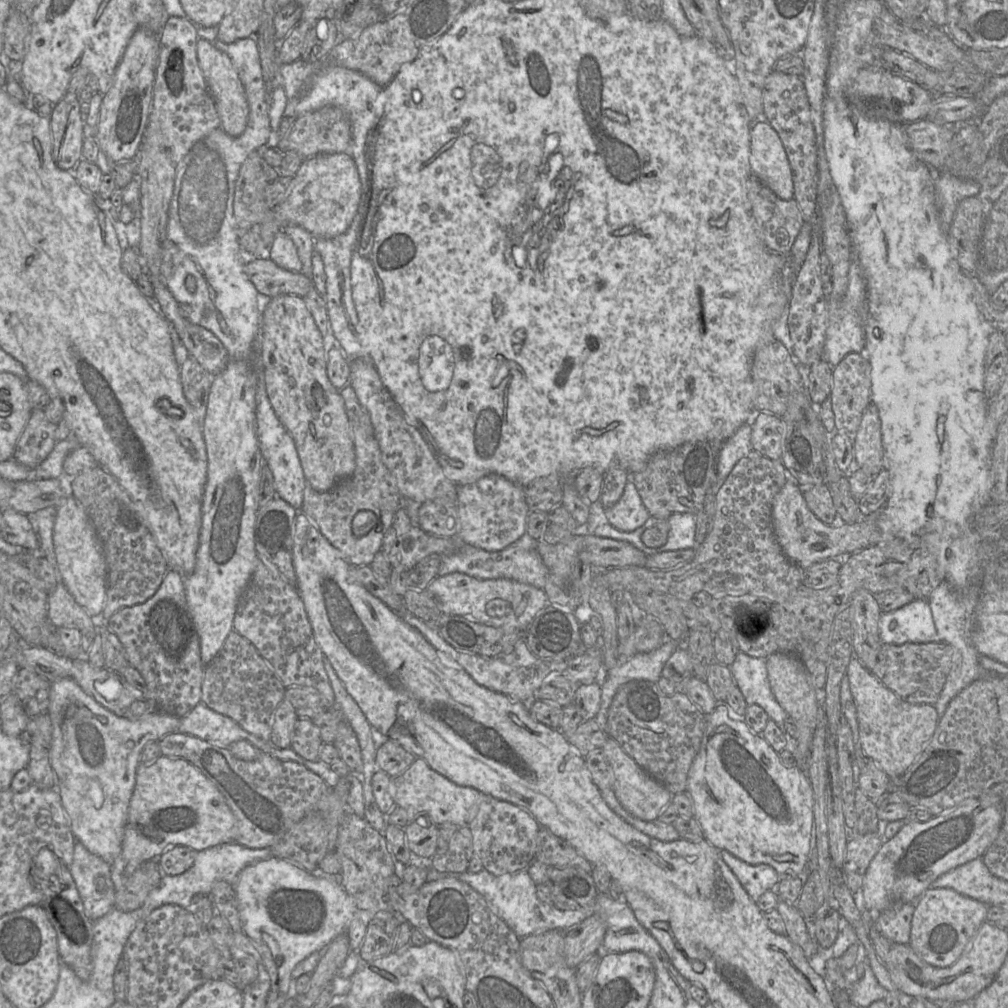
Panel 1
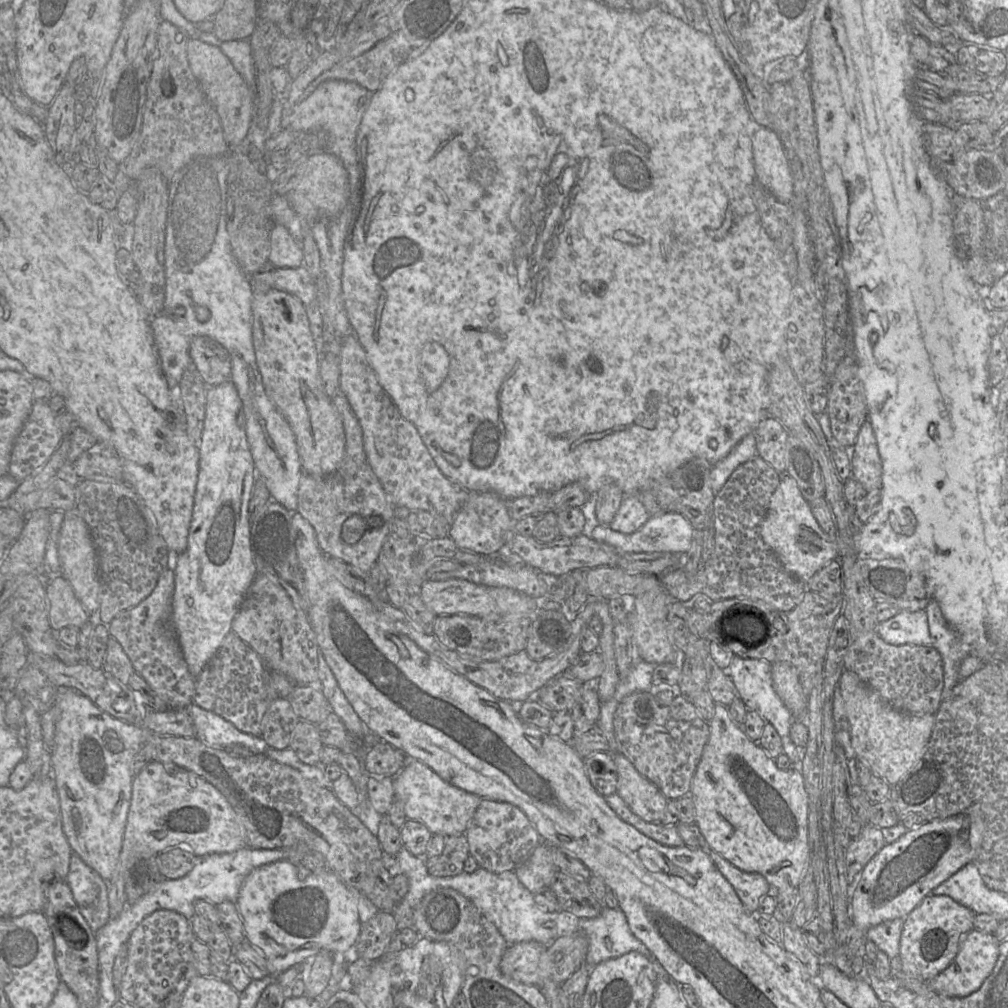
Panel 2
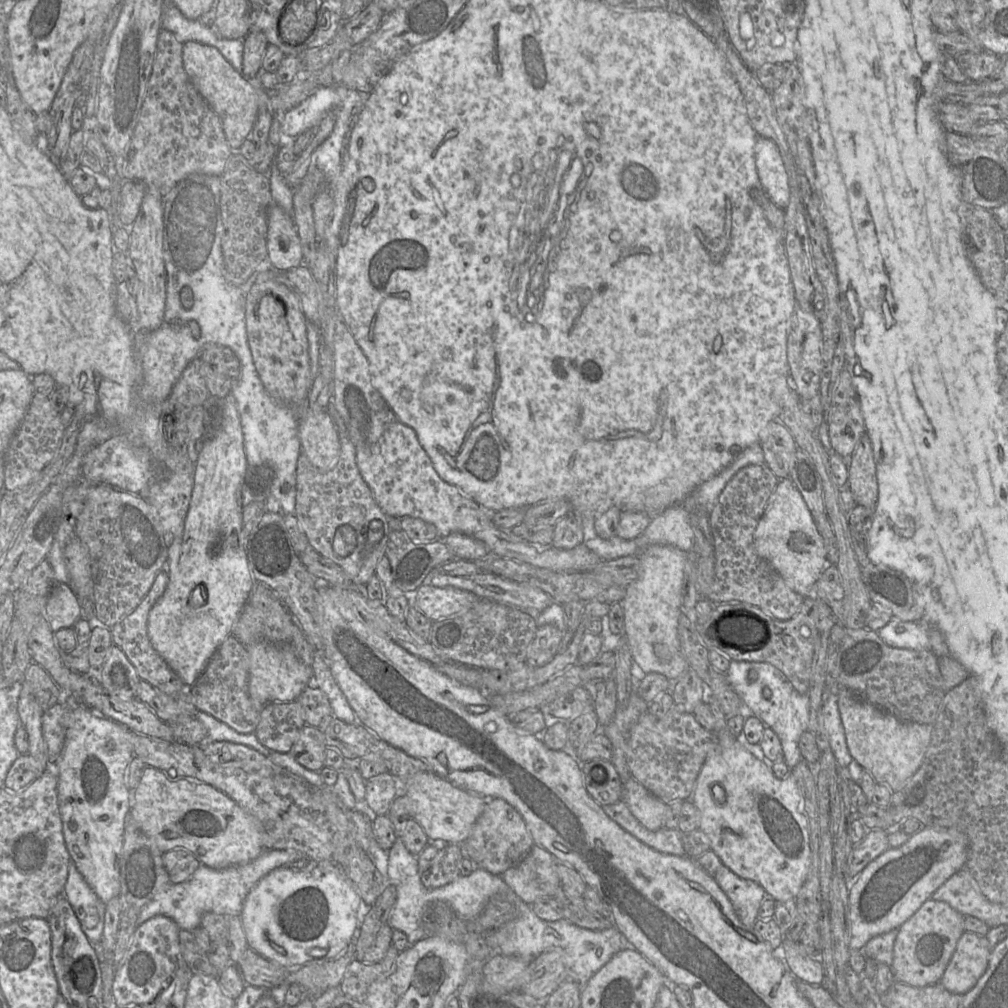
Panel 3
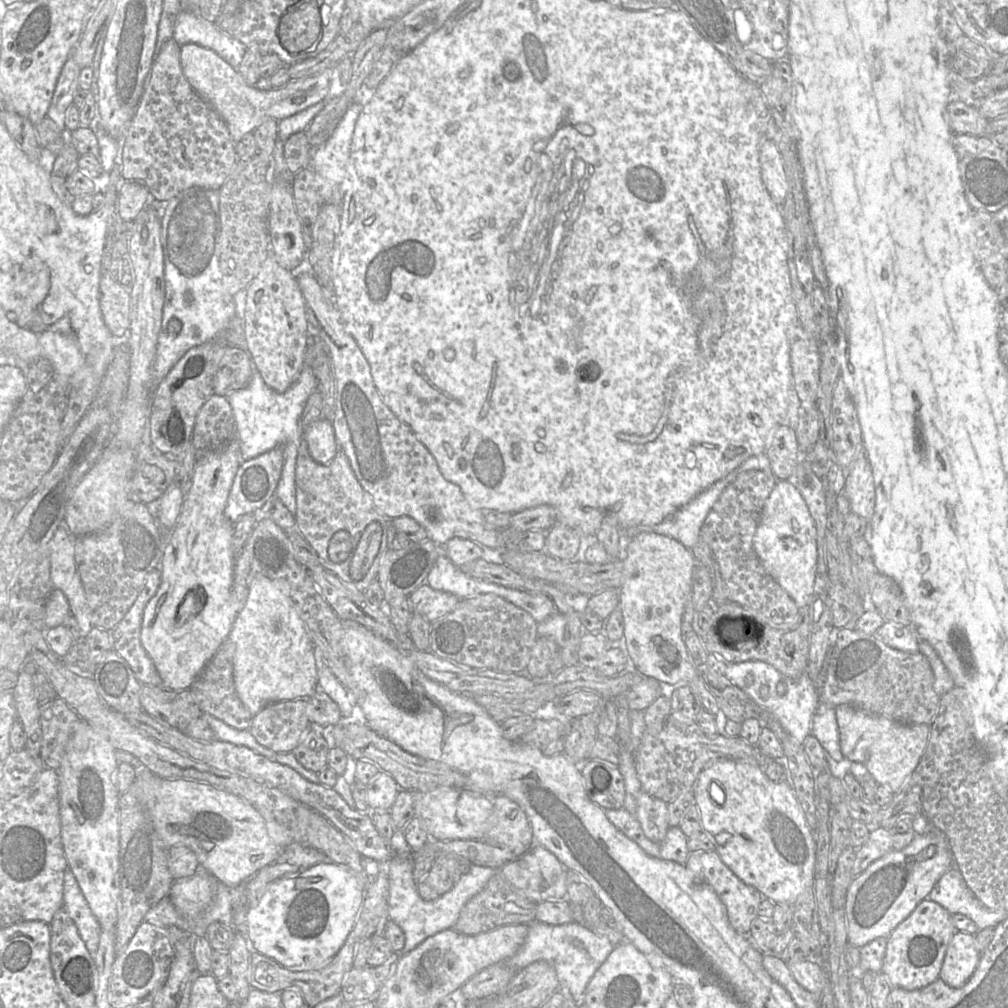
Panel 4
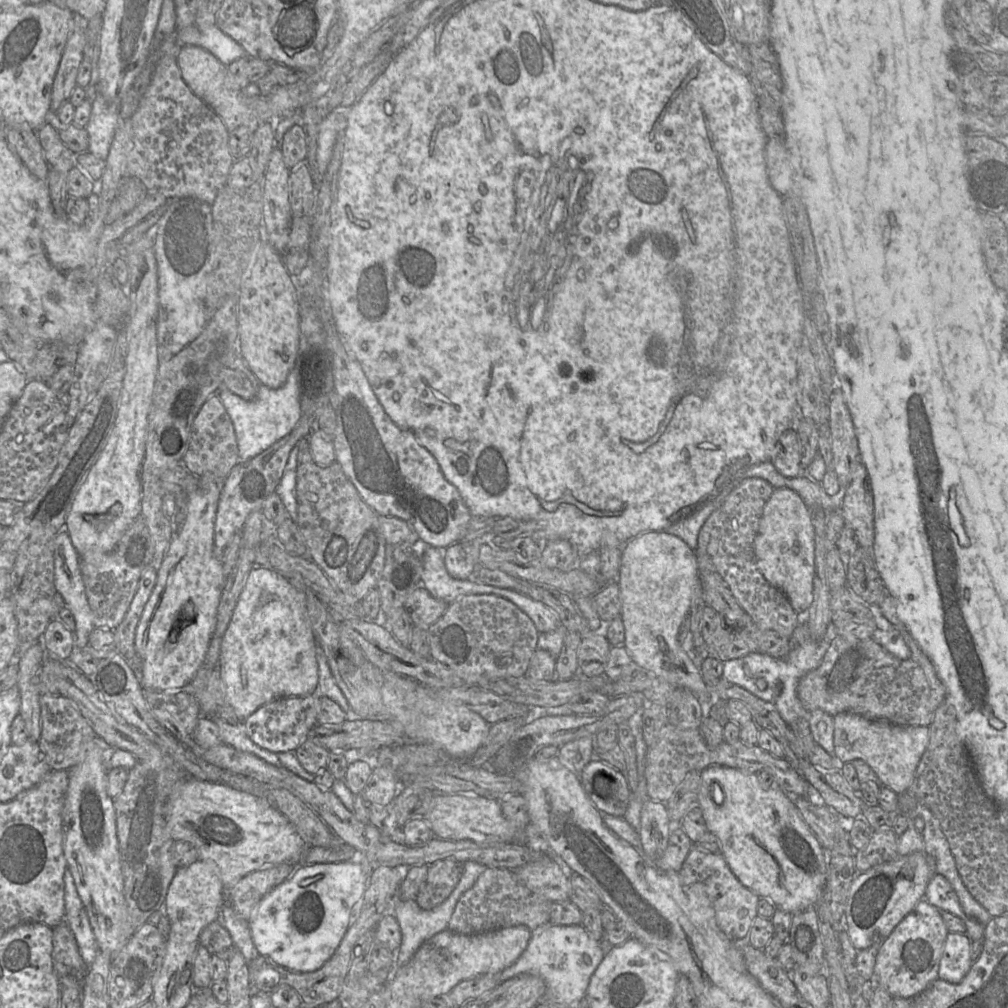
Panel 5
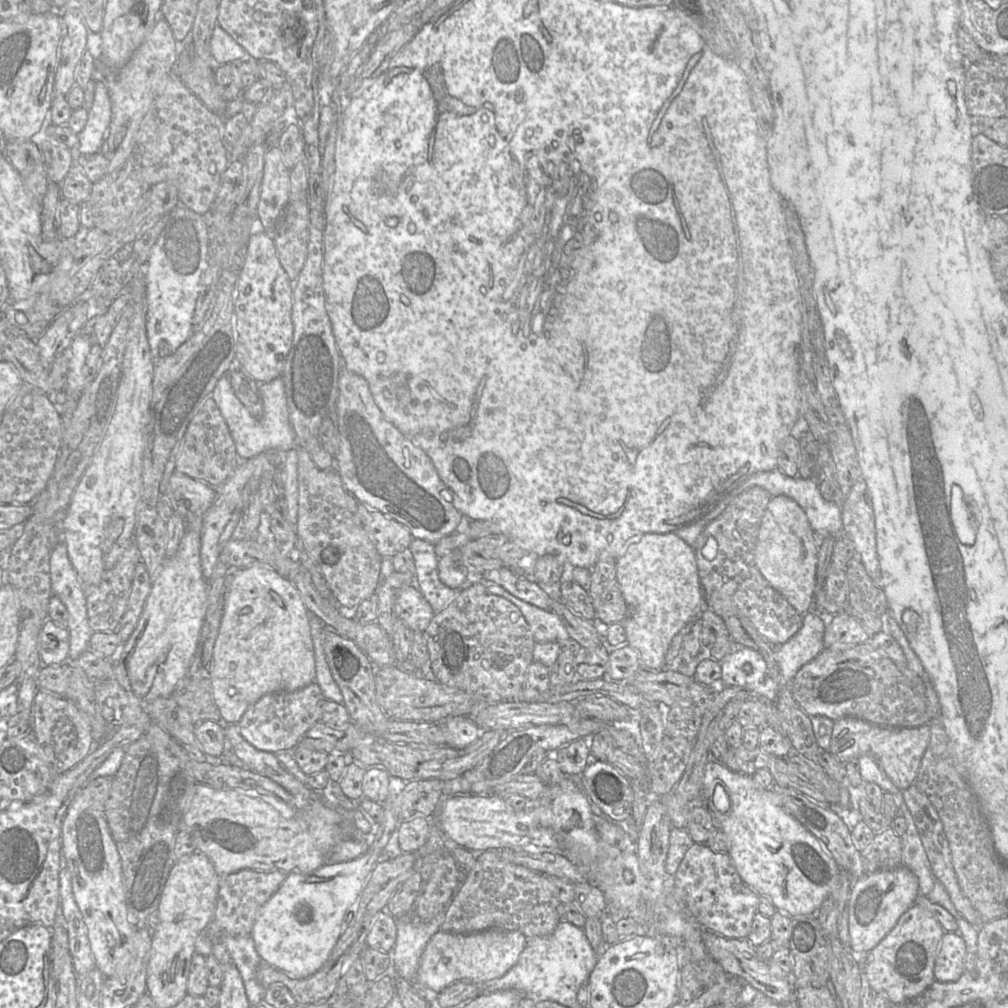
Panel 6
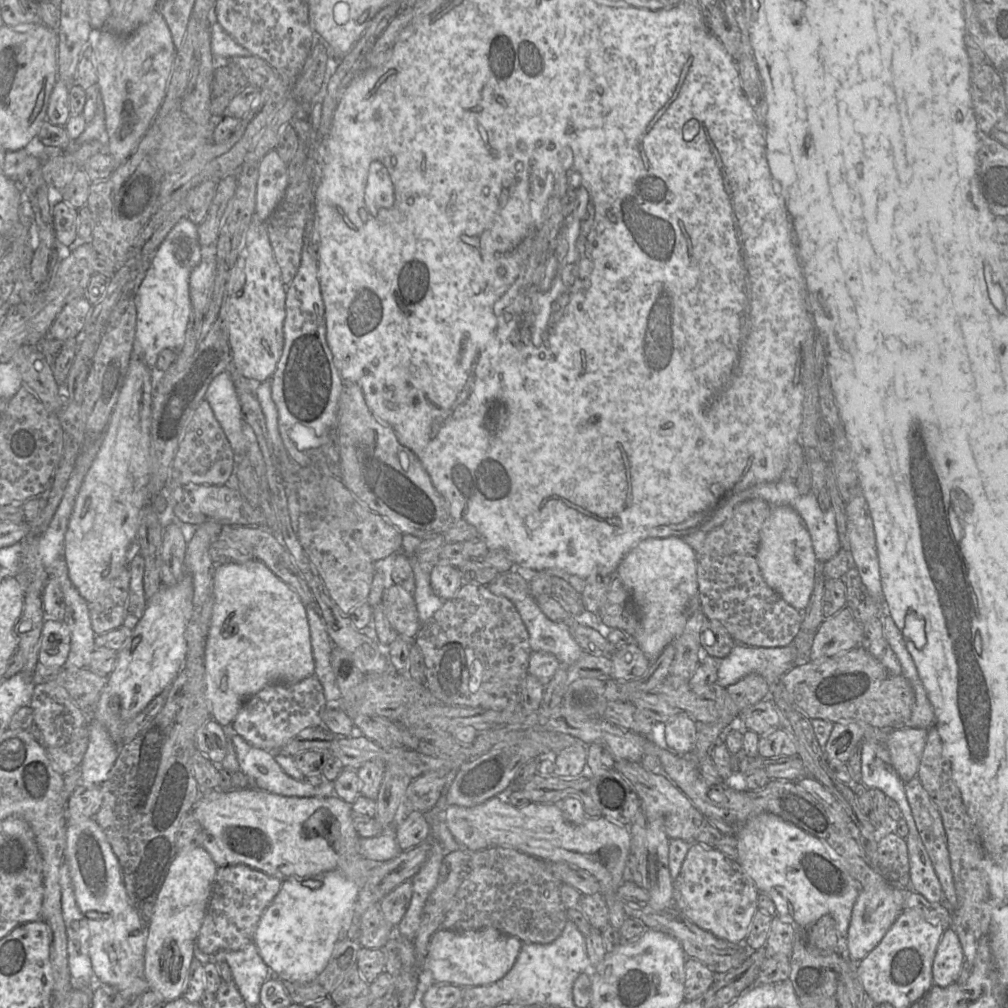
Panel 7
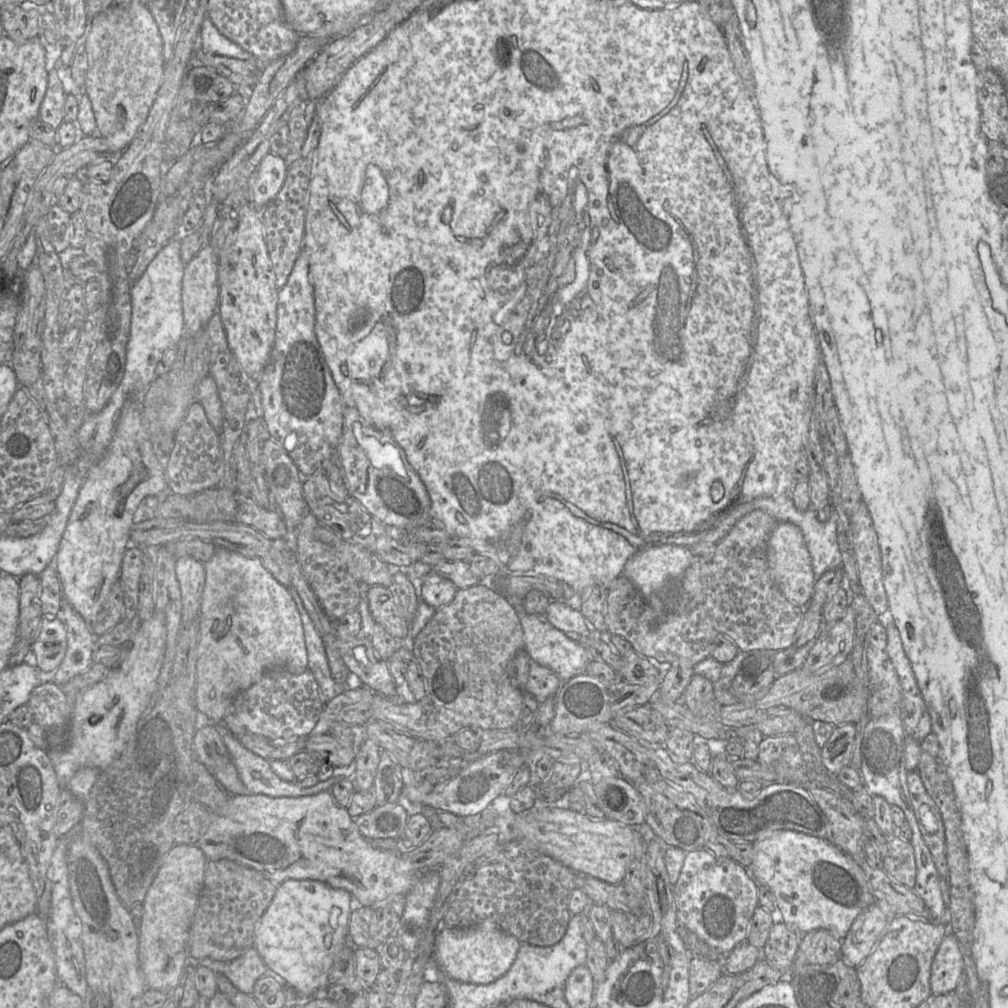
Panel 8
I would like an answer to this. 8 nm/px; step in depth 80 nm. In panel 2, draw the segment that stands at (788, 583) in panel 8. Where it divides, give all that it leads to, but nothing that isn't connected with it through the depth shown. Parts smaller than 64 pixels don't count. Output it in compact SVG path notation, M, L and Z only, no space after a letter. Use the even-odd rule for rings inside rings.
M782 475L770 498L760 535L784 568L803 583L840 557L837 535L830 536L820 528L810 504L804 499L796 481L788 475Z

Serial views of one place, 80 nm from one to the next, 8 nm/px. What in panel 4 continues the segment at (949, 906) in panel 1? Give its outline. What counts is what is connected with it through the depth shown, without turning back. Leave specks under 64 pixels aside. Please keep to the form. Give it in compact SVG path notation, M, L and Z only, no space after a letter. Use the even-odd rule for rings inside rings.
M929 899L922 900L889 935L881 972L887 976L892 987L916 990L931 984L939 977L947 947L955 932L951 914L946 909Z

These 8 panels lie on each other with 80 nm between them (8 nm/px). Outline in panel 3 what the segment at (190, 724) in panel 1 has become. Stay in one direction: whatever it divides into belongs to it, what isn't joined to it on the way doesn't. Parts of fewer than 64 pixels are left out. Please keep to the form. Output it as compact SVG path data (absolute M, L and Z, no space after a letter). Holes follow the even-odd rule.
M198 711L195 717L207 730L206 742L231 742L242 744L256 750L266 757L269 757L271 751L259 742L254 733L239 733L227 724L202 711Z

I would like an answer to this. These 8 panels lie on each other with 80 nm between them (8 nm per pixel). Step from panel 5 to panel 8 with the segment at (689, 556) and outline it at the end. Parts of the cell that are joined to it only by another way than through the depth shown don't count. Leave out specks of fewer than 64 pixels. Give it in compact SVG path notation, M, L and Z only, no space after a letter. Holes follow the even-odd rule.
M658 544L643 547L626 562L622 575L628 578L645 599L655 597L677 581L694 559L691 549L675 544Z

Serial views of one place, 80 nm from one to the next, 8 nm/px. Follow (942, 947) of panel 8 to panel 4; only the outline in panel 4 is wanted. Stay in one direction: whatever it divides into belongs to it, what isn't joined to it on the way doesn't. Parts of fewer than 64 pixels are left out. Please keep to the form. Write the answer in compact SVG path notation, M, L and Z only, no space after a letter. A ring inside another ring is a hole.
M956 931L947 947L938 979L950 987L962 987L973 975L980 956L975 936Z

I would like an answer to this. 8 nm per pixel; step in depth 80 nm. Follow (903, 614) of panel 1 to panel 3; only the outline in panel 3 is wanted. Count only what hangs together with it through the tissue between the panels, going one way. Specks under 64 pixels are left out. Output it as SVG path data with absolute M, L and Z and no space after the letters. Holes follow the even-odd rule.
M892 617L877 633L890 647L931 651L928 626L923 620L906 622Z

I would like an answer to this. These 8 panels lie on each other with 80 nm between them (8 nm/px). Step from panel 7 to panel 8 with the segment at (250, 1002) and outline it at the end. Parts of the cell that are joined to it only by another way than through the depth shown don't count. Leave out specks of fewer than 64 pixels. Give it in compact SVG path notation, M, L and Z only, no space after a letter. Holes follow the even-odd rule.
M251 947L238 958L221 962L205 958L198 962L188 956L188 965L207 967L215 974L223 974L241 992L252 995L256 981L269 969L255 947Z

